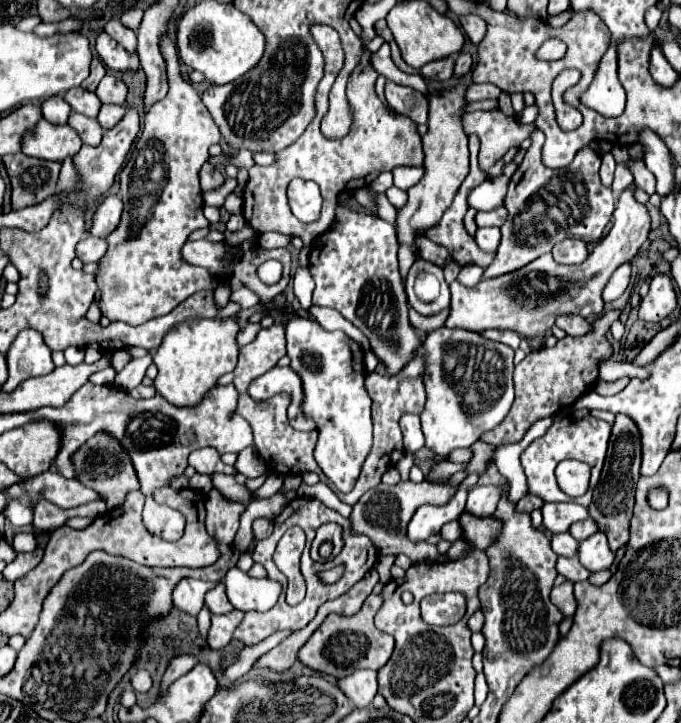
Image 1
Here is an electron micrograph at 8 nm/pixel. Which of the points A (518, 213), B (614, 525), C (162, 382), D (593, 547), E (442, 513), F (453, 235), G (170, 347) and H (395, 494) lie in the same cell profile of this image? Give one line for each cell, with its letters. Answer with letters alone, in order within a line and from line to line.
A
B
C G
D
E
F
H

